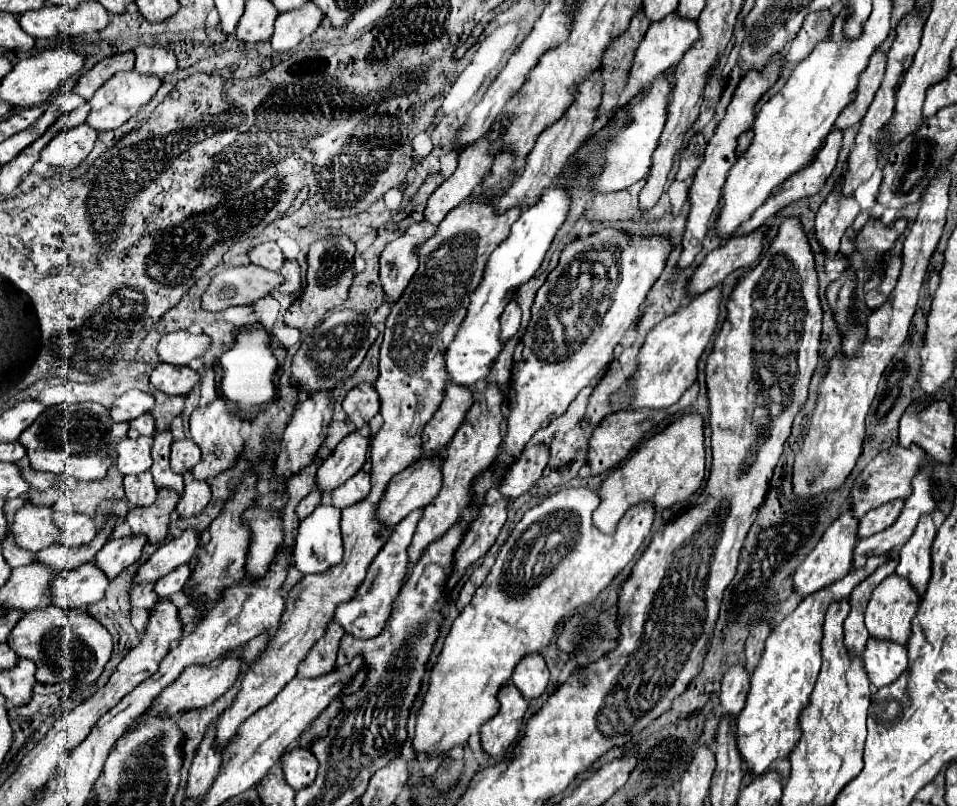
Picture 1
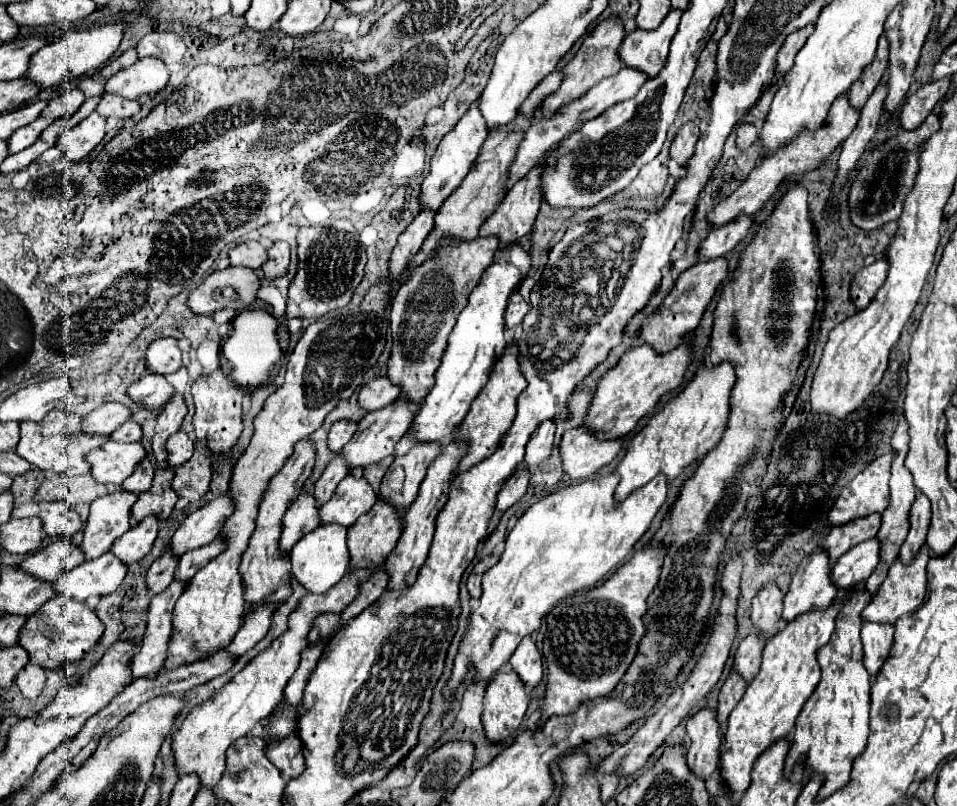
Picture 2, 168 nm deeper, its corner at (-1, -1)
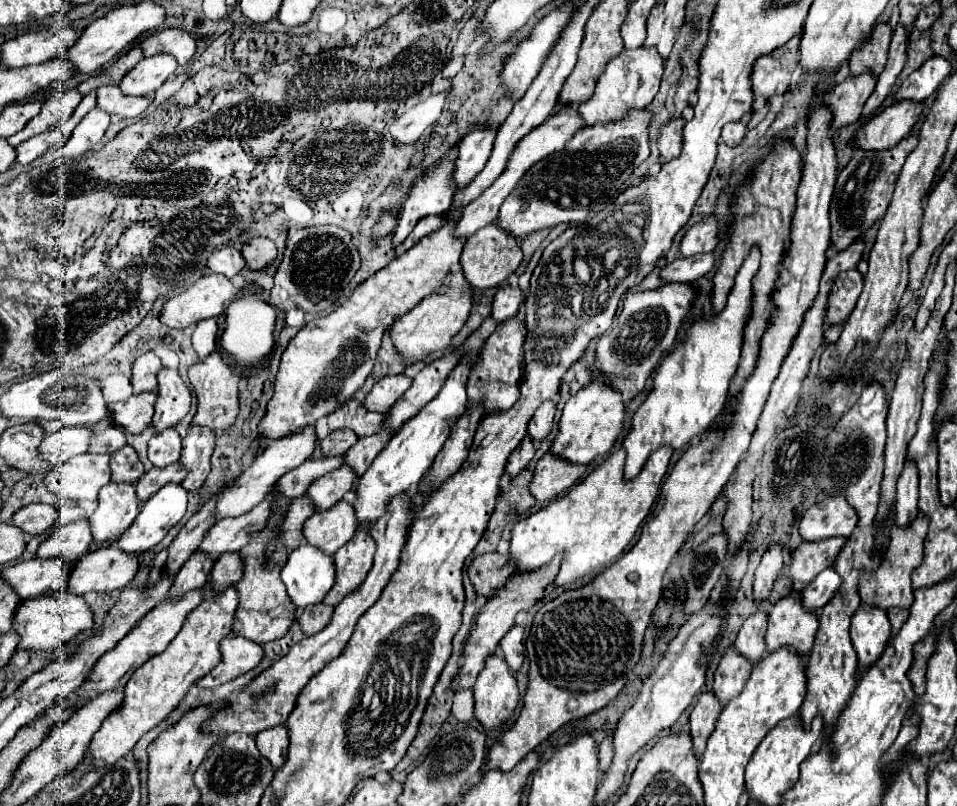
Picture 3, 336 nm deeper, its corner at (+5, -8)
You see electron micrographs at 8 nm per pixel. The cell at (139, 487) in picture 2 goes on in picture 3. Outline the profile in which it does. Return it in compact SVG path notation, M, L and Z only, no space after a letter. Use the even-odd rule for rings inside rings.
M126 445L124 451L112 455L112 481L114 483L136 483L144 475L144 467L136 451Z

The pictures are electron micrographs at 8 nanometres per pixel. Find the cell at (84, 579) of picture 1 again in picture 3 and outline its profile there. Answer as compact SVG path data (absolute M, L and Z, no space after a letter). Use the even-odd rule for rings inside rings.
M116 545L92 551L72 567L68 591L84 595L88 591L112 593L124 589L138 571L138 557L120 551Z

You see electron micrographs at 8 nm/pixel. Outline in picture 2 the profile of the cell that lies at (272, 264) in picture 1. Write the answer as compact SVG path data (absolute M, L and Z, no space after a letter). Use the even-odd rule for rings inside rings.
M242 242L228 250L230 266L246 266L258 270L266 262L266 248L258 242Z

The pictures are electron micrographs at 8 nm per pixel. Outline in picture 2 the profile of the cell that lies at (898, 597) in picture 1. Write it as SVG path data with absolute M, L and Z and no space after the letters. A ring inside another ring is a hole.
M924 544L918 550L918 556L914 556L914 560L910 564L902 564L902 560L898 558L890 570L886 580L882 582L882 586L878 588L876 596L872 598L872 602L862 610L862 618L868 622L880 622L880 624L894 624L902 614L906 612L914 612L914 608L918 608L924 602L924 592L926 592L926 564L930 560L930 548Z

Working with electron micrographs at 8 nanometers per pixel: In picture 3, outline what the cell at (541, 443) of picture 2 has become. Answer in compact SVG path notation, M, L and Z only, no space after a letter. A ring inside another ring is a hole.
M548 401L548 403L544 403L544 405L538 407L536 415L528 423L528 435L532 437L534 443L540 443L552 431L554 413L556 413L556 407L554 407L552 401Z

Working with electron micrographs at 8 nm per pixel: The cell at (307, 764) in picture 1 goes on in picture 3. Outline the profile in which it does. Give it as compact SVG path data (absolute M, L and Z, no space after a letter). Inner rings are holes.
M284 725L272 727L256 735L256 745L260 753L272 763L274 769L280 769L288 757L288 729Z

